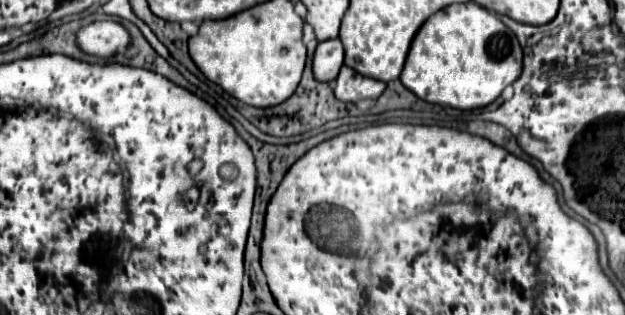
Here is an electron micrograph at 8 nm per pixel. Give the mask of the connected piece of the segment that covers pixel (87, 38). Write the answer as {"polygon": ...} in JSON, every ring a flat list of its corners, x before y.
{"polygon":[[94,21,76,33,76,45,100,59,110,59,118,51,128,49,130,39,130,33,116,21]]}

